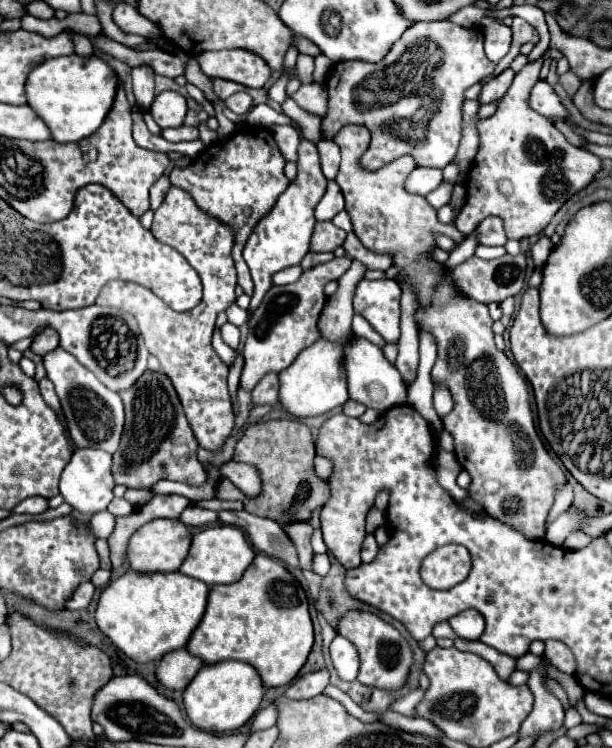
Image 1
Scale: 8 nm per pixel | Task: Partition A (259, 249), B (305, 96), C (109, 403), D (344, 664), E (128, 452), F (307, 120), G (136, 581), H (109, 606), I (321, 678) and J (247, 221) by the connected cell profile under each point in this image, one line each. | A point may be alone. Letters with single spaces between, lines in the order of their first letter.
A
B
C
D
E
F
G H
I
J

